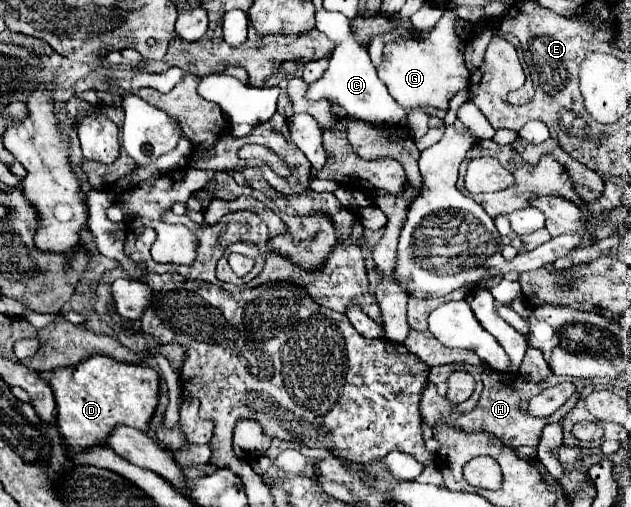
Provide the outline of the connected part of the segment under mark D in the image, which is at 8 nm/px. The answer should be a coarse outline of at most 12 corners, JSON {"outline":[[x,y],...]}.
{"outline":[[107,355],[53,371],[77,453],[117,425],[147,431],[159,375]]}

